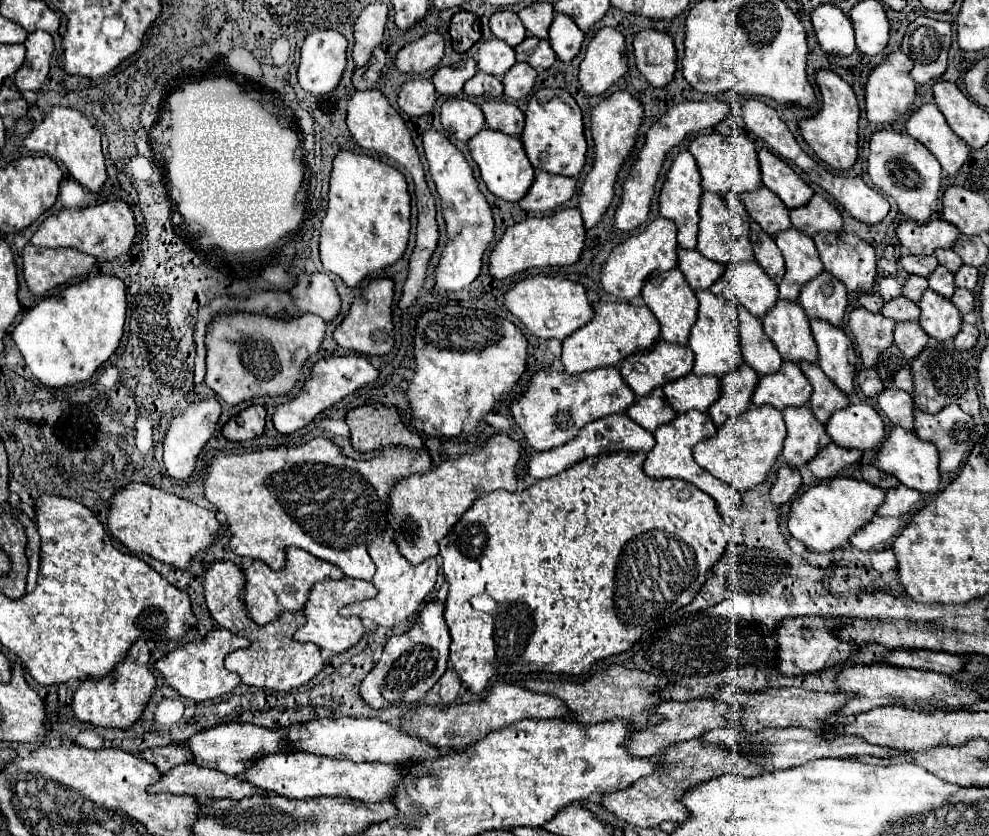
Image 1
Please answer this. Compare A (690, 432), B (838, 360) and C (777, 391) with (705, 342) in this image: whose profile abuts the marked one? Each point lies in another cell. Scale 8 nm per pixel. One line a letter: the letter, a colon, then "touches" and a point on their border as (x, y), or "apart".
A: apart
B: apart
C: apart

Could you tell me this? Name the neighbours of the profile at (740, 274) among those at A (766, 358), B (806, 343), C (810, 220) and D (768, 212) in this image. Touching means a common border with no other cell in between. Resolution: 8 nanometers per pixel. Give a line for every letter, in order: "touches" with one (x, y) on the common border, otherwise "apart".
A: touches (749, 311)
B: touches (771, 308)
C: apart
D: apart

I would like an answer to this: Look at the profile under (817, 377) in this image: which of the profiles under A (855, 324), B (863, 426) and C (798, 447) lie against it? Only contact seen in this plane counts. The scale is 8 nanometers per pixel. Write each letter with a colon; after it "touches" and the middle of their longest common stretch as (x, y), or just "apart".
A: apart
B: touches (834, 411)
C: touches (815, 415)

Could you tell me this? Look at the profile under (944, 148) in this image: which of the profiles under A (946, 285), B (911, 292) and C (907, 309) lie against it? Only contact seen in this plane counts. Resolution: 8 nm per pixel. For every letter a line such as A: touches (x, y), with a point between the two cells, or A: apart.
A: apart
B: apart
C: apart

